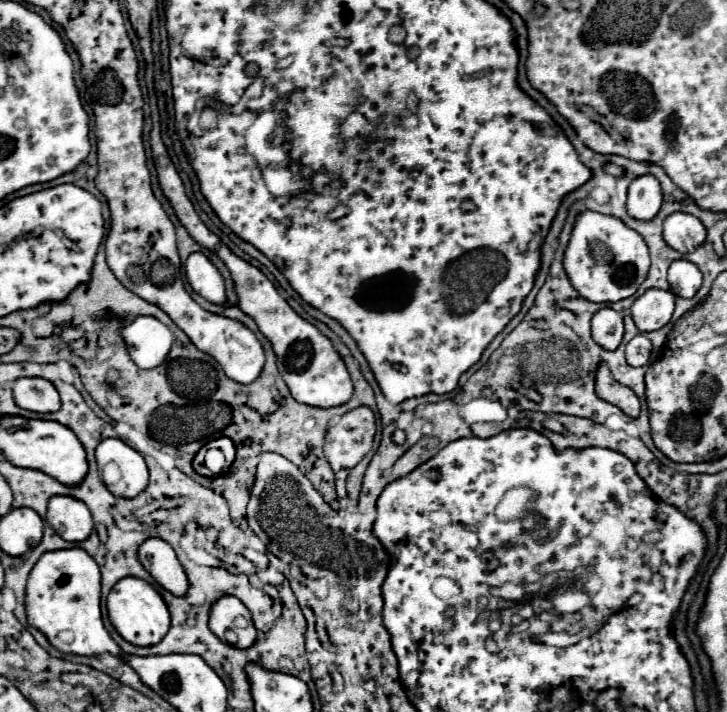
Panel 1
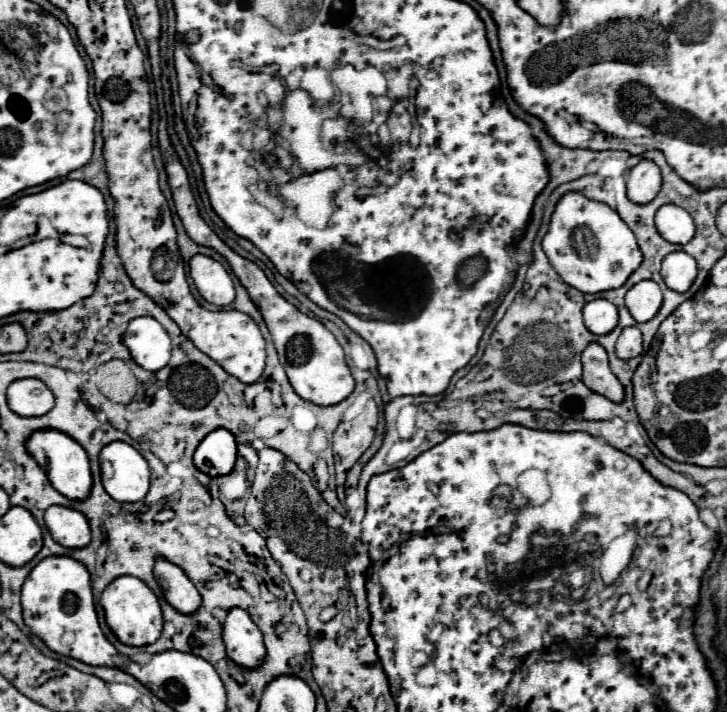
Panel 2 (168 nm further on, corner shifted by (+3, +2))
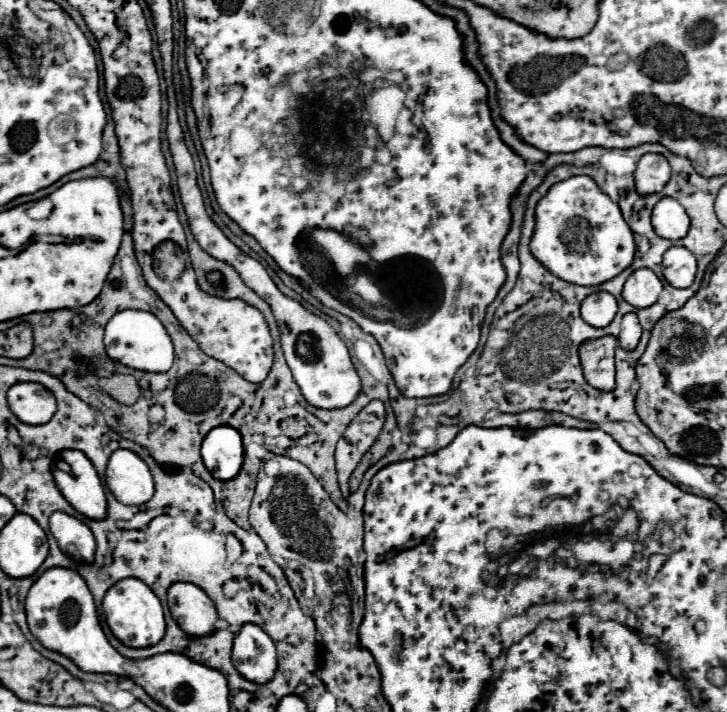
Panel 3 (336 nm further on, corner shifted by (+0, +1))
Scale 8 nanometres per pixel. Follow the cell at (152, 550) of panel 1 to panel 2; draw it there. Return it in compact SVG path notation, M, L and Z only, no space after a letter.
M159 558L155 564L155 578L163 588L167 602L181 614L195 614L201 606L201 594L181 568Z

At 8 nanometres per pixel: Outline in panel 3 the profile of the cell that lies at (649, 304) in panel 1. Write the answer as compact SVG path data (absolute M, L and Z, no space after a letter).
M646 267L640 271L634 271L628 281L624 283L622 297L636 309L646 309L654 305L662 293L662 281L654 275L654 271L648 271Z

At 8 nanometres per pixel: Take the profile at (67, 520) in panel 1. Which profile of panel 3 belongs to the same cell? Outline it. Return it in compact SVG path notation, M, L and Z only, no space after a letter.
M56 511L50 515L50 531L62 551L66 551L68 545L74 545L78 549L80 557L86 563L92 563L96 541L94 541L92 531L80 519L76 519L68 513Z

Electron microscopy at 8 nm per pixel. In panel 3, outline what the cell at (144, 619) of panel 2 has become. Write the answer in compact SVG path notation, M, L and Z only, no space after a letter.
M122 579L116 585L112 585L104 595L102 607L106 613L106 623L112 629L114 637L120 639L126 647L150 647L164 637L166 623L162 605L154 591L140 579Z

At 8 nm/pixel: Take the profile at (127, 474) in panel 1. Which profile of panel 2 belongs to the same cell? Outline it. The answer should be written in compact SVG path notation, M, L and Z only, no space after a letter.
M111 442L101 450L101 478L107 494L117 502L139 502L149 492L149 464L125 442Z

